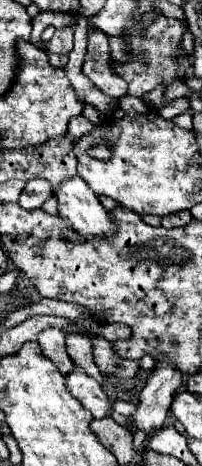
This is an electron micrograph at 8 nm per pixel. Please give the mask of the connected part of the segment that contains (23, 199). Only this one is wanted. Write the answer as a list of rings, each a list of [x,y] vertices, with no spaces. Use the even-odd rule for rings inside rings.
[[[33,179],[33,181],[27,181],[21,197],[19,197],[19,205],[23,209],[37,209],[43,205],[45,199],[51,197],[51,183],[49,181],[41,181],[41,179]]]

